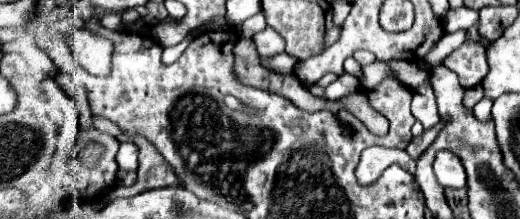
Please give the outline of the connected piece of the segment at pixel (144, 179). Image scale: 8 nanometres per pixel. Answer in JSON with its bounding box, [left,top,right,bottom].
[108,134,180,198]

